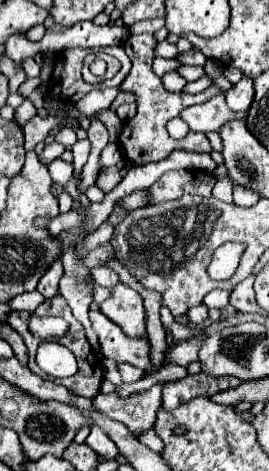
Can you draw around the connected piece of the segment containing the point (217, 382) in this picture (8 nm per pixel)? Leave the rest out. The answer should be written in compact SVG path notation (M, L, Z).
M186 375L180 381L170 381L162 389L162 409L172 411L194 397L212 397L220 391L238 387L240 381L234 377L208 377L208 375Z

